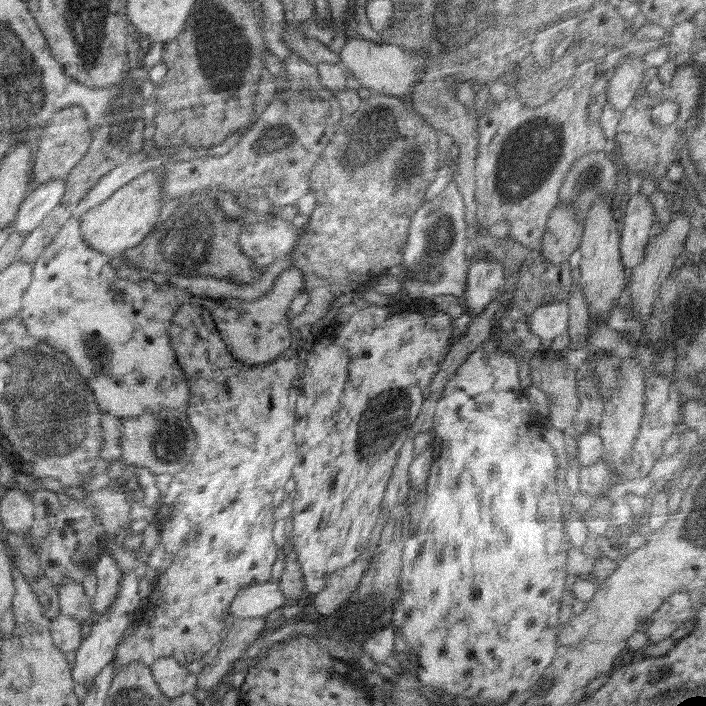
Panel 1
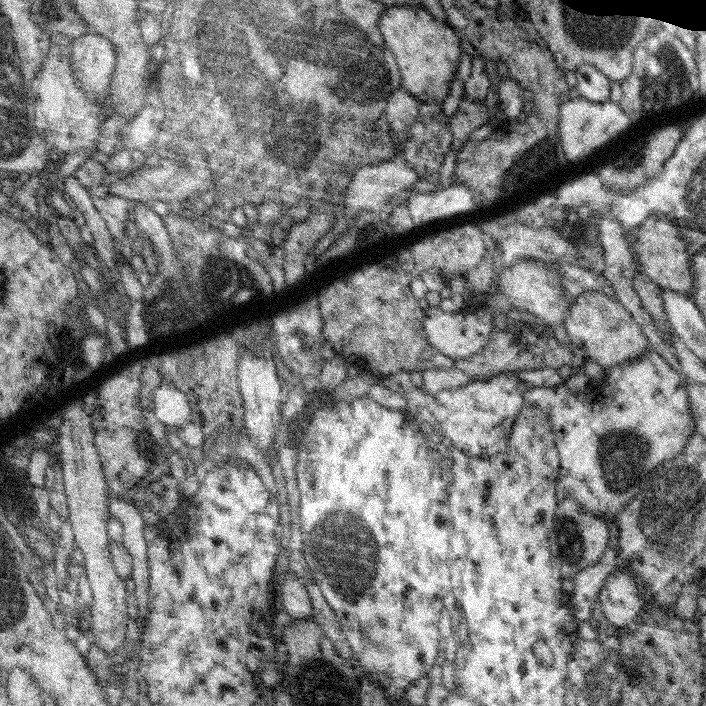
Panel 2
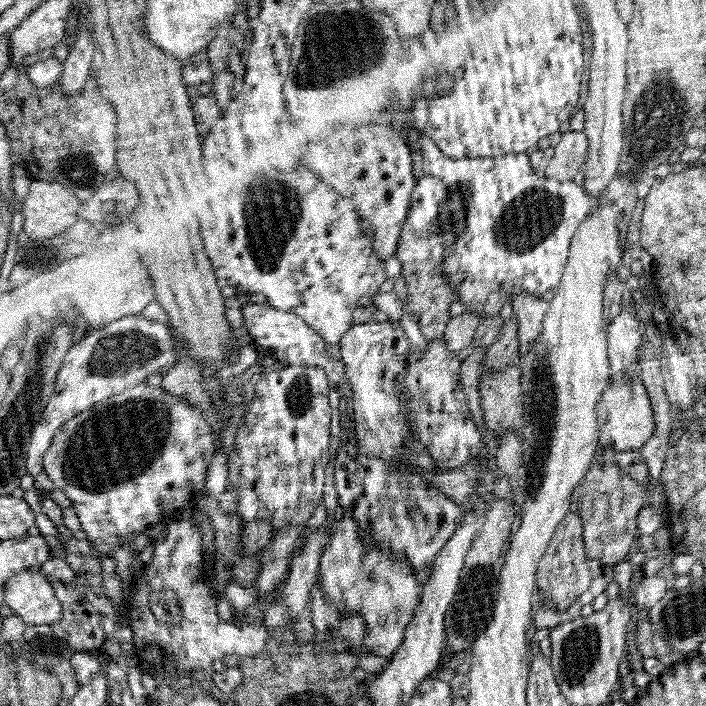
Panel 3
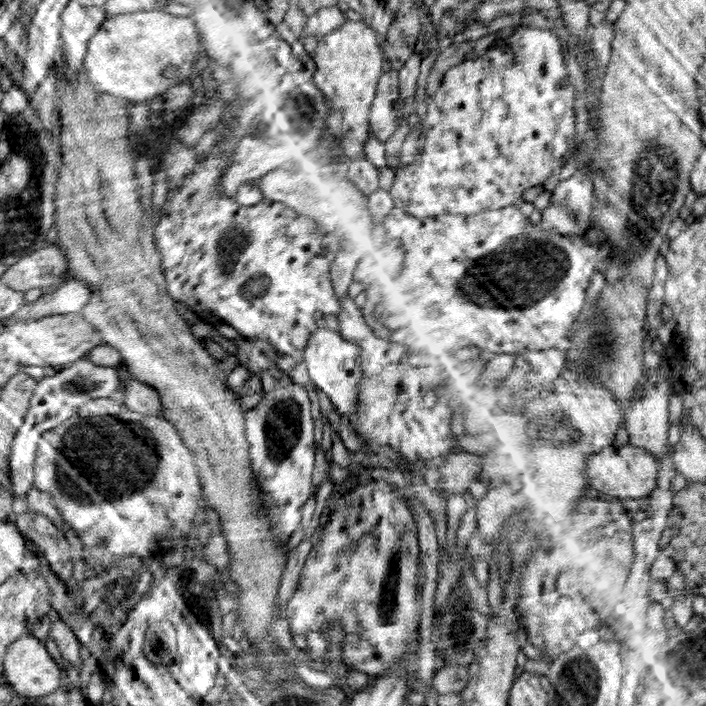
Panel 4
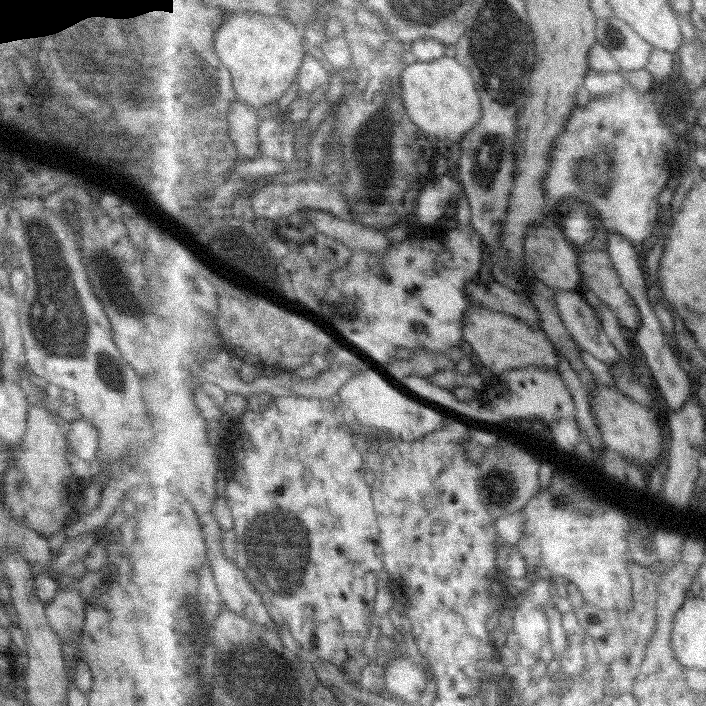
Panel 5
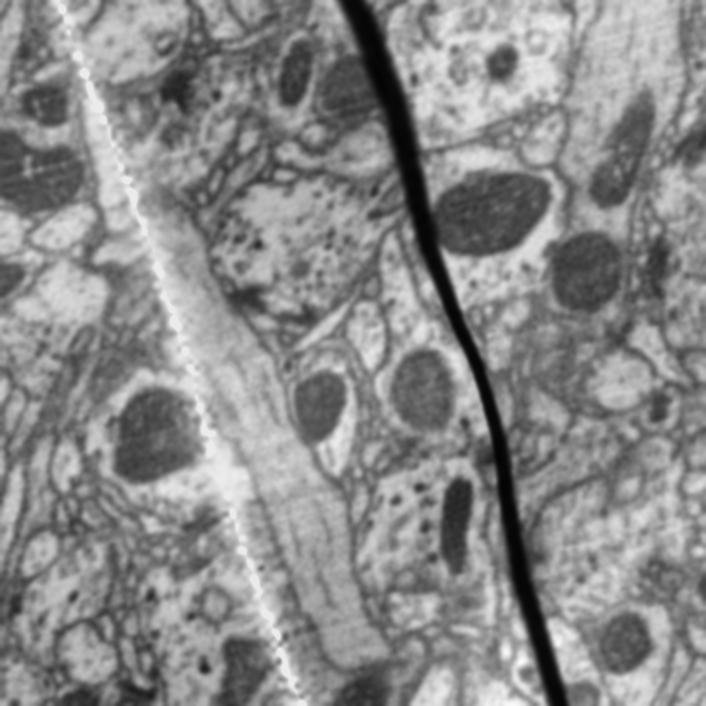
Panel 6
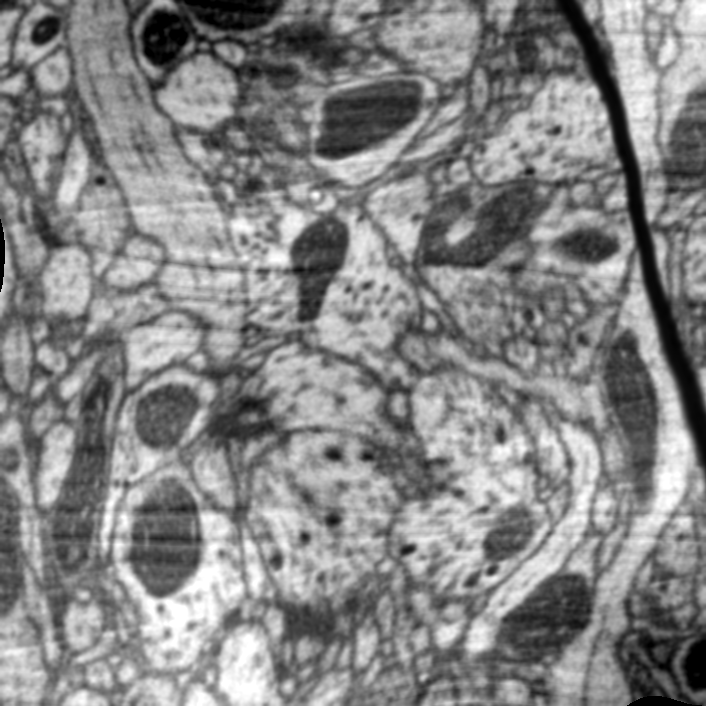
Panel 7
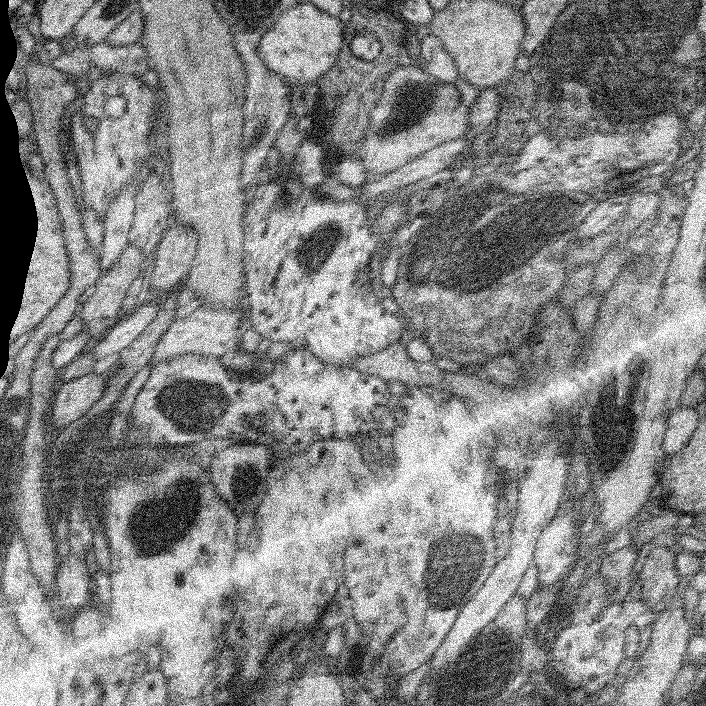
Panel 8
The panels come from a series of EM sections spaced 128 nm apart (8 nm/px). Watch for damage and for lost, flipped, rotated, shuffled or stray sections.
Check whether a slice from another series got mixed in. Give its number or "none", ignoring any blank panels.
none

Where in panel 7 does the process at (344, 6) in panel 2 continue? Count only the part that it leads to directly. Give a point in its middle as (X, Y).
(499, 11)

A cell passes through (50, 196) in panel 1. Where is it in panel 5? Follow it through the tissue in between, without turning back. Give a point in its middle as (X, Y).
(580, 316)

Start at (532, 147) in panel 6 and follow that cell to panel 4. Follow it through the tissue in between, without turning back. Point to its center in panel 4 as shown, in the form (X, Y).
(568, 212)

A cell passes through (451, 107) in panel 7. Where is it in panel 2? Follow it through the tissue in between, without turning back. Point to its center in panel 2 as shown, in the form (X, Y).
(402, 111)

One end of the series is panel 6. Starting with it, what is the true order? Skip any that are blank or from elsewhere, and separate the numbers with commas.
6, 4, 3, 7, 8, 5, 2, 1

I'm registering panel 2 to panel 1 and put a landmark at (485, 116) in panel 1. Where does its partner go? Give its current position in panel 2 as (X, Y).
(270, 246)

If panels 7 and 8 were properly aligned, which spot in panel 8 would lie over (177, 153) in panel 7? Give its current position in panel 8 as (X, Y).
(241, 113)

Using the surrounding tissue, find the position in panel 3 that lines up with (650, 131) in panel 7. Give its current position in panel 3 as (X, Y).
(615, 92)

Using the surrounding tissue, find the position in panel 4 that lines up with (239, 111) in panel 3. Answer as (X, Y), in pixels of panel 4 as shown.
(195, 158)

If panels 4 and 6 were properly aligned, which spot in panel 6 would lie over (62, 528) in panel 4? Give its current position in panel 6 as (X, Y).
(109, 516)

